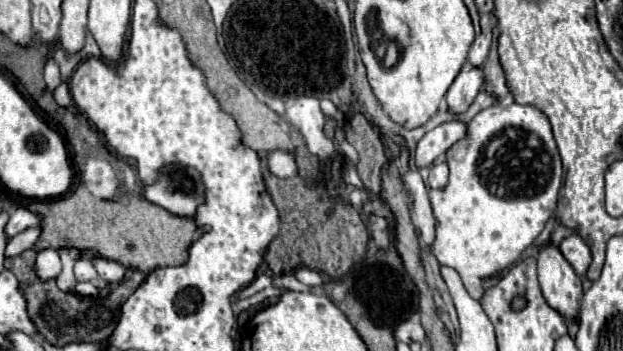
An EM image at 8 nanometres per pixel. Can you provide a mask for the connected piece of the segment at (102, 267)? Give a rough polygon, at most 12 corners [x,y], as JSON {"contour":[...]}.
{"contour":[[93,255],[99,277],[107,283],[119,283],[125,275],[121,263]]}

